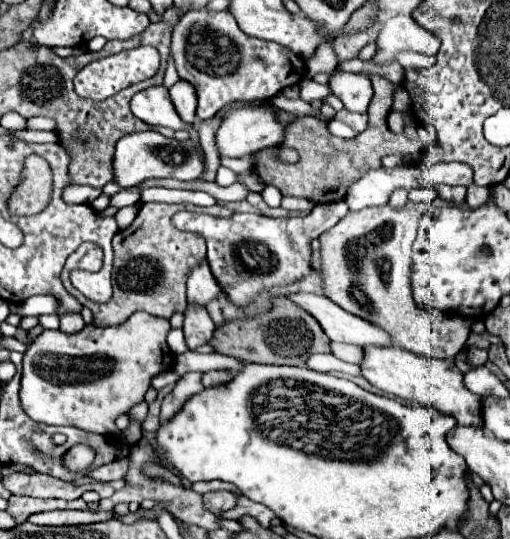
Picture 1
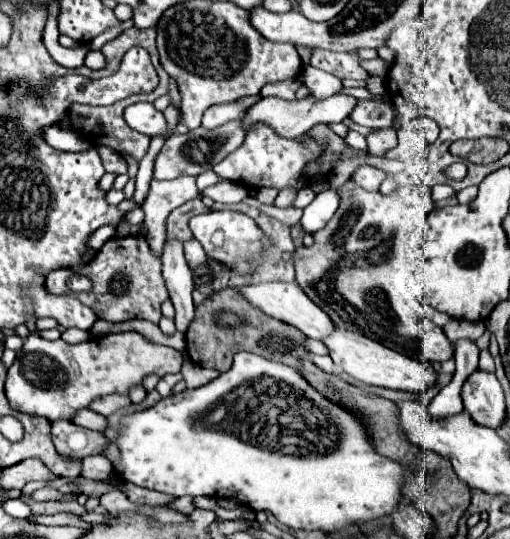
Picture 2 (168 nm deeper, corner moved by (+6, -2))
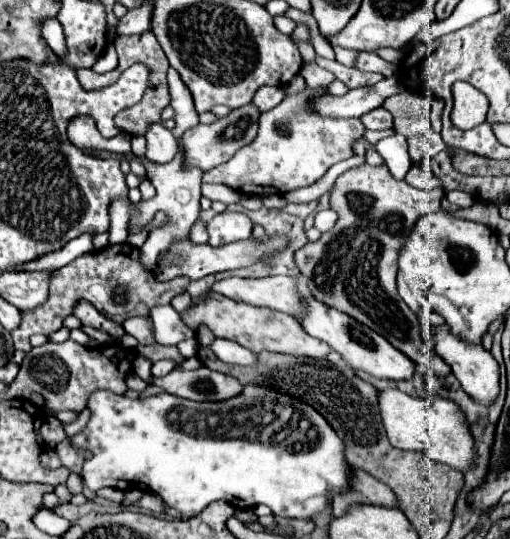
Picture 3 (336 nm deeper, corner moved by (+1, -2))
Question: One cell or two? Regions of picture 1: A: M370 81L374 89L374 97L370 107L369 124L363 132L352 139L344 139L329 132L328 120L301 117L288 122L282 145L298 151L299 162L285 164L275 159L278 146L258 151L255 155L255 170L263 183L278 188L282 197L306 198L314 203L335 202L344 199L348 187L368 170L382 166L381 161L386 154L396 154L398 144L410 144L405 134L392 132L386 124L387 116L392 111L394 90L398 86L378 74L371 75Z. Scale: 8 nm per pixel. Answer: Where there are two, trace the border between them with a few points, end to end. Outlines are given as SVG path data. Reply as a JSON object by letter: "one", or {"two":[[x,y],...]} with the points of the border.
{"A":"one"}

